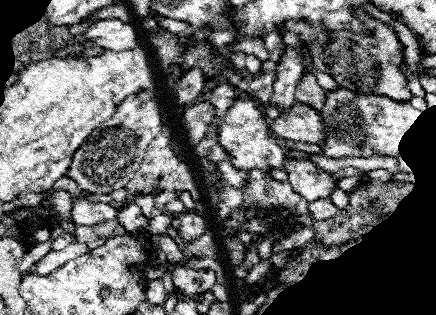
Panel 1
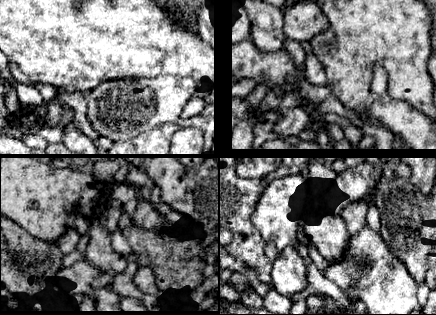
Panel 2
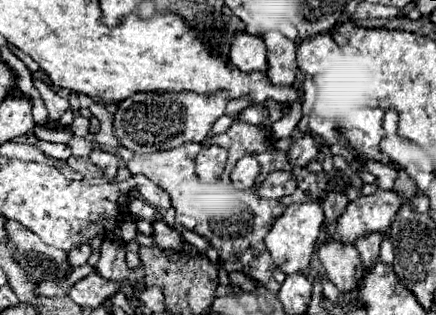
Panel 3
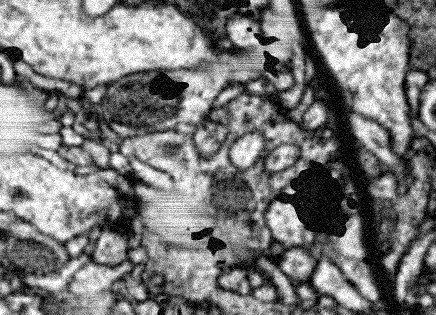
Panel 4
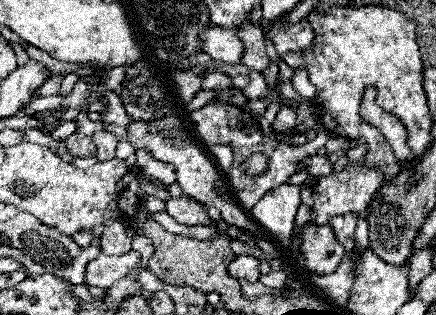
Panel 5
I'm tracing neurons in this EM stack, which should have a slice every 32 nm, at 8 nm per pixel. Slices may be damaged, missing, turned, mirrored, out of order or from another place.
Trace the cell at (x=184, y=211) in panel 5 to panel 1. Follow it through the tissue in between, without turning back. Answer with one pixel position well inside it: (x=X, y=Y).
(x=192, y=225)

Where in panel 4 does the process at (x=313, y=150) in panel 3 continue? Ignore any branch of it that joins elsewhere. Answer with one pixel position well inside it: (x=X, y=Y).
(x=315, y=118)

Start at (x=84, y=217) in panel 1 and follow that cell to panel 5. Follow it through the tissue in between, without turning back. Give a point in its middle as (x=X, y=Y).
(x=107, y=144)

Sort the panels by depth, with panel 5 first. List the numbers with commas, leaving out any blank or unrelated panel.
5, 4, 3, 2, 1

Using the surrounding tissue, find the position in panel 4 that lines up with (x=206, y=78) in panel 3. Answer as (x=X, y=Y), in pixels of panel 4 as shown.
(x=200, y=57)

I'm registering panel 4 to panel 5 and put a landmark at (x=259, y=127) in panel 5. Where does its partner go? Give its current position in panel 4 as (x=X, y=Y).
(x=294, y=117)

